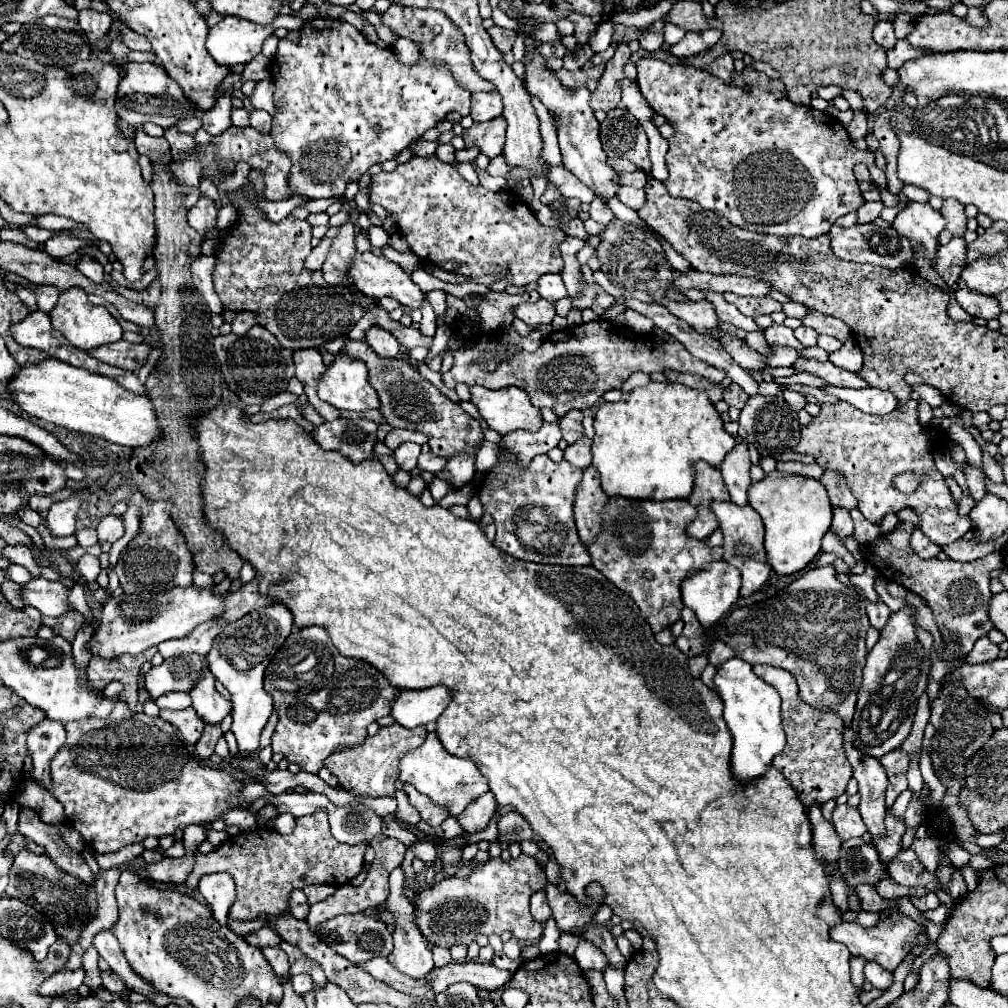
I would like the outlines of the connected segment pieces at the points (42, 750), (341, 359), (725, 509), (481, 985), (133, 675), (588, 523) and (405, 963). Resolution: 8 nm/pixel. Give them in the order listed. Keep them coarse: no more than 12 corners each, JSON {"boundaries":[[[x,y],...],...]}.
{"boundaries":[[[60,721],[28,731],[32,777],[50,785],[50,759],[66,741]],[[342,353],[318,377],[336,409],[378,409],[366,365]],[[712,501],[722,559],[742,575],[740,595],[772,573],[764,525],[750,505]],[[480,961],[450,963],[434,969],[438,993],[450,983],[466,981],[494,991],[512,979],[512,971]],[[148,647],[136,657],[90,661],[88,685],[102,691],[108,683],[124,685],[122,699],[138,701],[138,673],[142,663],[158,653]],[[588,465],[576,487],[574,521],[584,545],[600,533],[606,493]],[[402,869],[390,873],[384,907],[396,915],[390,961],[422,979],[434,967],[432,951],[404,897]]]}

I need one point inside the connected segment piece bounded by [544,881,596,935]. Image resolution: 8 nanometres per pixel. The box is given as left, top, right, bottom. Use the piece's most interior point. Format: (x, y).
(569, 914)

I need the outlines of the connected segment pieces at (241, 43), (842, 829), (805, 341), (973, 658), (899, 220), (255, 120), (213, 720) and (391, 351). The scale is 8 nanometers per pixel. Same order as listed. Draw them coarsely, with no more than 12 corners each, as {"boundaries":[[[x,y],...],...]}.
{"boundaries":[[[280,14],[272,25],[226,15],[206,49],[218,65],[246,65],[275,29],[305,22]],[[836,805],[832,825],[842,841],[862,837],[866,825],[858,809]],[[804,325],[794,331],[804,347],[814,347],[818,333]],[[988,637],[976,641],[966,661],[986,663],[998,657],[998,645]],[[910,203],[894,229],[934,261],[946,219],[930,205]],[[268,111],[250,113],[252,125],[256,131],[270,133],[270,121]],[[202,673],[190,697],[206,725],[218,725],[232,703],[216,691],[214,675]],[[372,325],[366,343],[380,357],[396,357],[400,343],[392,333]]]}

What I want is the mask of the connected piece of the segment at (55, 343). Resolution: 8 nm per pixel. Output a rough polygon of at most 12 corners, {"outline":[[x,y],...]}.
{"outline":[[48,313],[10,325],[18,345],[116,379],[144,395],[136,373],[96,361],[52,329]]}

